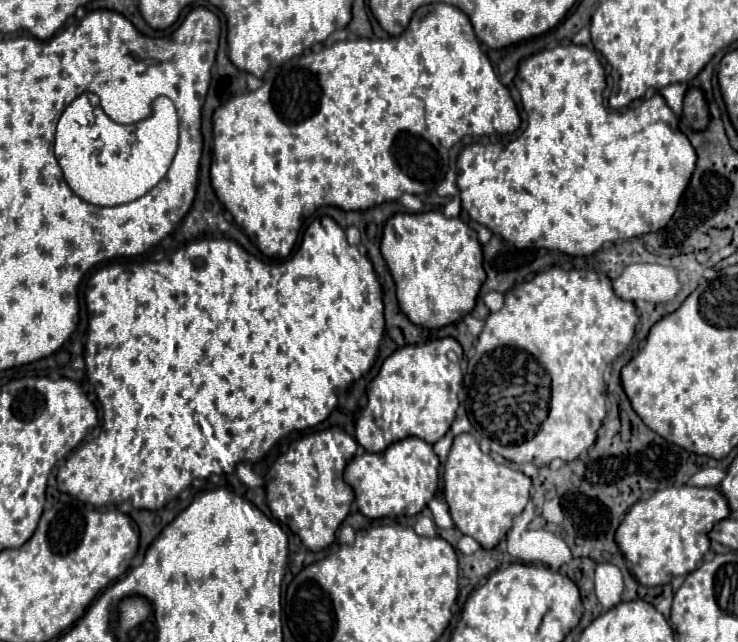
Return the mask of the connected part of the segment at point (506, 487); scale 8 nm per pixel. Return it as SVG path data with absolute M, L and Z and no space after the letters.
M461 434L453 440L447 464L445 464L445 502L449 506L455 526L475 538L481 548L495 548L513 526L513 518L519 516L529 502L531 478L523 472L497 464L489 454L483 454L479 442L471 434Z

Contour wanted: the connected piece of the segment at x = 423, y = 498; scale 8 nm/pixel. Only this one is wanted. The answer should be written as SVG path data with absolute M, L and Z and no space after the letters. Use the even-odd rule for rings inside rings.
M407 438L391 444L387 450L379 454L365 452L363 456L355 456L345 470L345 482L353 488L355 500L359 506L359 512L371 520L375 518L385 518L385 516L417 516L429 500L435 496L437 486L439 486L439 458L433 452L431 444L419 440L419 438Z

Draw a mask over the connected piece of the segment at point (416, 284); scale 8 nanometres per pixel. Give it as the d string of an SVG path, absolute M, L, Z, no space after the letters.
M435 210L389 218L383 230L381 254L393 274L401 310L413 324L429 330L455 324L469 314L487 278L477 232L461 218L445 218Z

